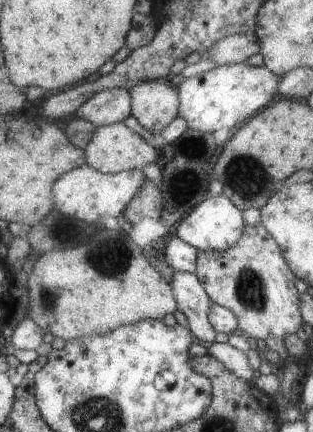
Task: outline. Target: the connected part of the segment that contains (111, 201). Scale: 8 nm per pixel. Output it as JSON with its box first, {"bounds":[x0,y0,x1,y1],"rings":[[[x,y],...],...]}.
{"bounds":[52,163,146,224],"rings":[[[86,163],[65,173],[52,187],[54,191],[54,208],[66,216],[97,224],[100,219],[117,217],[123,214],[128,205],[132,205],[132,199],[140,193],[142,185],[146,183],[146,175],[141,169],[122,171],[117,174],[107,174],[90,167]]]}

